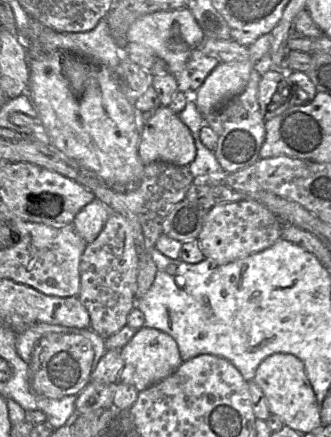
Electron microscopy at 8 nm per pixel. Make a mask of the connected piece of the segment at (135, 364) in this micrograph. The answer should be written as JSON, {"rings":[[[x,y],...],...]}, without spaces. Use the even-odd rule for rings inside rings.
{"rings":[[[146,327],[136,331],[134,336],[121,349],[121,356],[124,365],[118,381],[134,386],[138,392],[166,378],[183,362],[178,346],[170,335],[158,329]]]}

